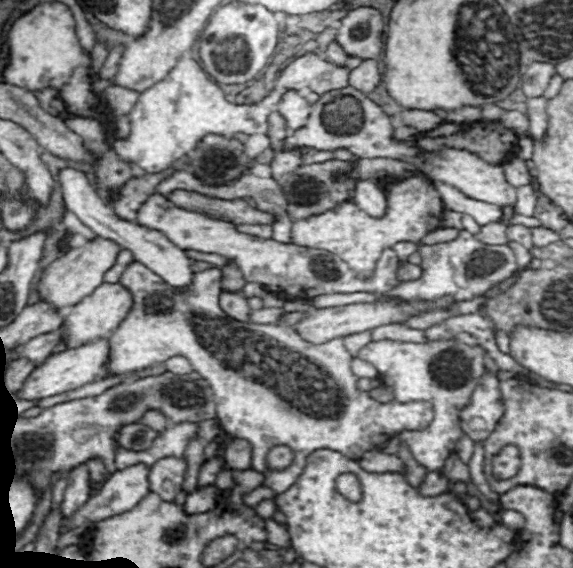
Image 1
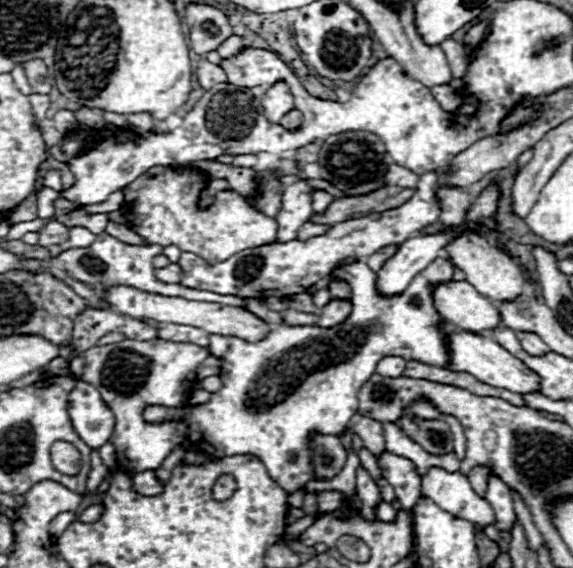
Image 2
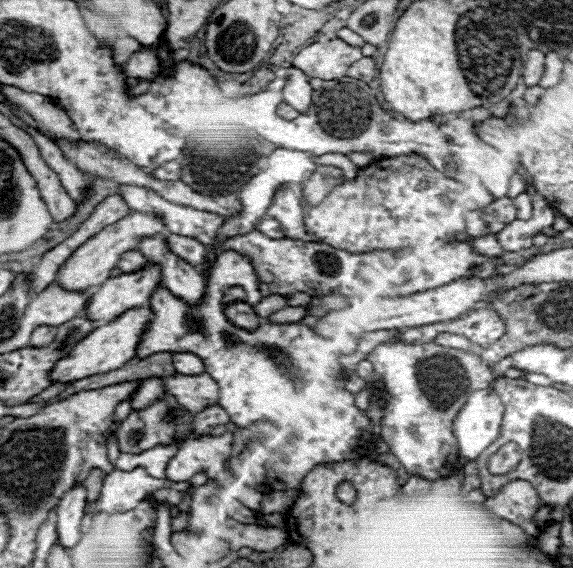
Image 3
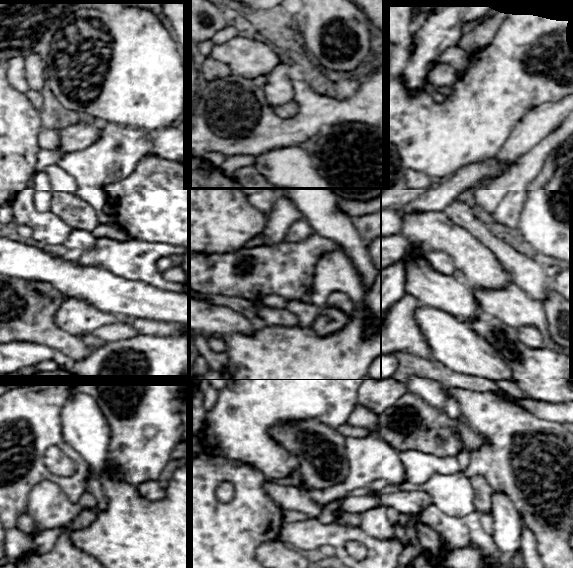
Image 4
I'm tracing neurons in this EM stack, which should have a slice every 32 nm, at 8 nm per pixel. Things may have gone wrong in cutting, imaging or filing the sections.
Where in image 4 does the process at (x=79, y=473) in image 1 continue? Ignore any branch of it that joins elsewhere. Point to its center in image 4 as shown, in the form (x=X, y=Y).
(x=508, y=522)

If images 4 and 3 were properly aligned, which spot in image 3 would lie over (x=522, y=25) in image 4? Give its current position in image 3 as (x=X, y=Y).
(x=60, y=16)

